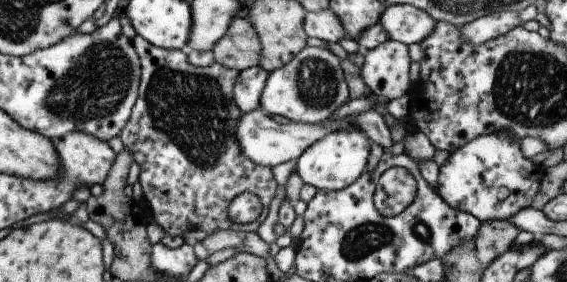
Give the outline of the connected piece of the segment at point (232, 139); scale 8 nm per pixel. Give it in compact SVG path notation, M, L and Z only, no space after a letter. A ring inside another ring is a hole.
M135 34L135 36L130 40L132 41L132 46L134 47L135 53L140 61L140 80L138 83L137 97L132 107L130 119L127 120L127 123L124 125L124 129L120 131L118 138L126 150L131 154L132 161L137 163L139 167L138 182L139 185L141 185L144 207L149 220L157 223L157 225L159 225L165 233L173 237L175 237L175 235L181 236L183 231L190 229L202 229L203 231L208 232L214 232L215 230L255 232L268 214L269 206L271 205L274 193L276 192L276 181L274 180L272 174L272 168L253 163L247 156L244 156L243 153L241 153L241 148L237 143L235 131L242 112L233 101L232 89L239 72L215 62L204 68L192 66L186 60L186 51L165 49L151 45L148 41L145 41L145 39L137 34ZM243 192L252 193L260 199L262 212L259 214L259 217L250 224L234 224L228 218L228 203L237 194Z

